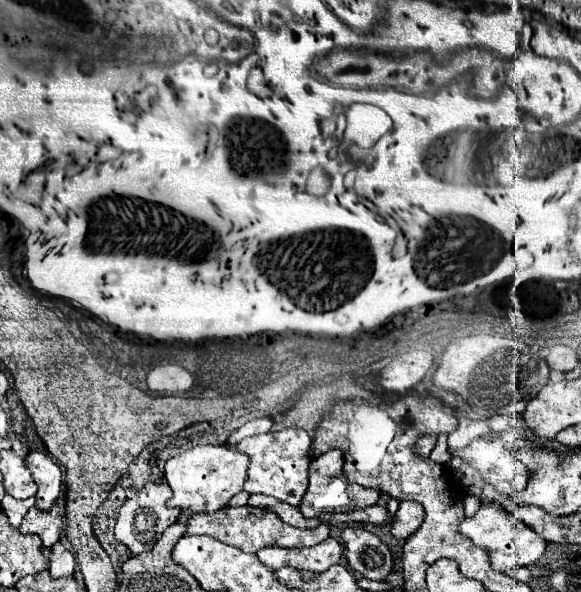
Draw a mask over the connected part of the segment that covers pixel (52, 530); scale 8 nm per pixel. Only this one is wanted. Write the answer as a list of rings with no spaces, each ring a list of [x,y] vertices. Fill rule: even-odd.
[[[52,505],[48,511],[40,511],[38,507],[32,507],[22,525],[18,527],[24,535],[40,535],[44,547],[52,547],[62,533],[62,517],[58,513],[58,507]]]

